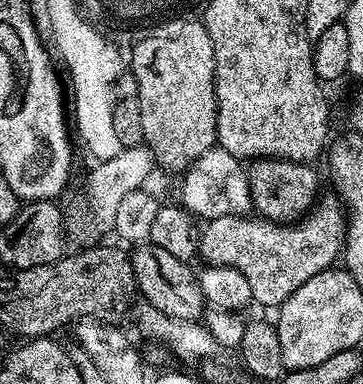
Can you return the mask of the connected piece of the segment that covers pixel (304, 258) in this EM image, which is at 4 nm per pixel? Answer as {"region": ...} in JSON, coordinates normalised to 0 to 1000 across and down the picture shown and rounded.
{"region":[[[893,503],[821,578],[771,583],[738,568],[664,557],[603,557],[556,591],[543,651],[576,693],[653,698],[686,729],[694,779],[766,802],[840,729],[915,701],[937,680],[956,625],[956,570],[920,503]]]}

